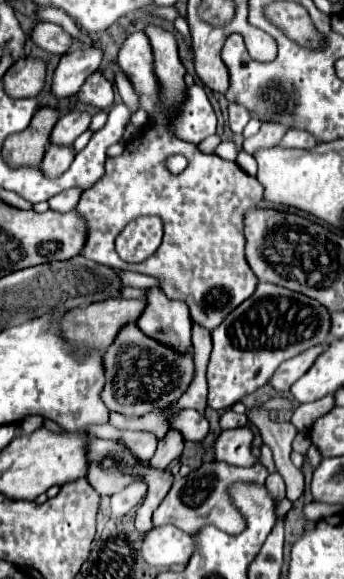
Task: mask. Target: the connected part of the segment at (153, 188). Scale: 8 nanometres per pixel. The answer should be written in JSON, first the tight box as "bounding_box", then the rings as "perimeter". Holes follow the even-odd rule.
{"bounding_box":[79,27,263,331],"perimeter":[[[161,27],[145,29],[155,59],[155,75],[161,83],[161,113],[149,121],[141,135],[127,143],[123,155],[107,157],[105,175],[91,189],[83,191],[79,213],[87,219],[89,235],[83,255],[95,263],[123,271],[137,271],[161,281],[169,299],[187,303],[191,319],[213,331],[223,319],[239,307],[257,287],[255,275],[245,261],[243,213],[257,207],[263,187],[257,177],[247,175],[237,163],[217,155],[201,153],[193,143],[181,141],[167,131],[167,115],[185,97],[185,67],[177,55],[175,35]],[[169,155],[185,155],[189,165],[183,173],[173,175],[165,169]],[[141,215],[157,215],[163,221],[165,235],[161,247],[143,263],[125,263],[115,251],[115,237],[129,221]]]}

